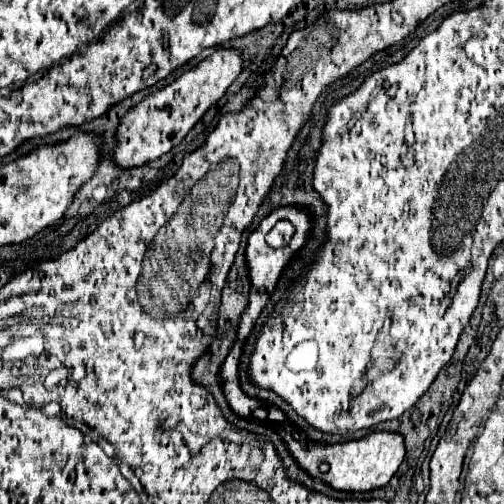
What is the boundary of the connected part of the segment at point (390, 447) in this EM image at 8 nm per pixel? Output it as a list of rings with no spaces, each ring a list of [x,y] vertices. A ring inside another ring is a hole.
[[[295,431],[295,437],[297,439],[283,439],[283,443],[289,449],[289,455],[299,465],[299,469],[303,469],[311,477],[319,477],[319,465],[329,463],[331,471],[329,475],[323,475],[323,481],[327,481],[333,489],[339,489],[339,491],[363,493],[363,491],[385,487],[405,457],[403,437],[399,433],[389,433],[389,431],[373,431],[371,435],[361,437],[357,441],[347,441],[337,445],[313,443],[305,437],[303,431]]]

